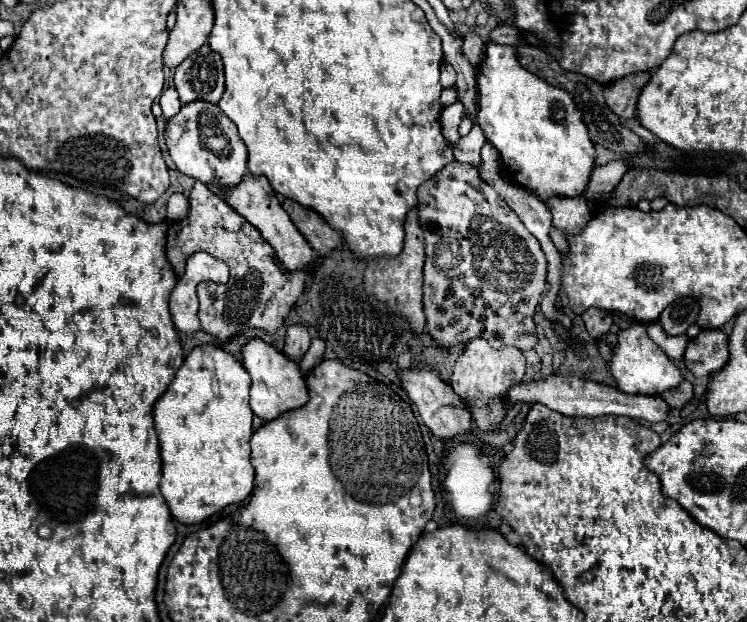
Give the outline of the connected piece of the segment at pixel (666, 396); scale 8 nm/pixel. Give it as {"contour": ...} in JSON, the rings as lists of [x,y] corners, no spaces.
{"contour":[[[682,381],[680,385],[664,391],[660,397],[662,397],[670,407],[682,409],[682,407],[692,399],[692,395],[694,395],[694,393],[692,393],[692,385],[690,385],[688,381]]]}

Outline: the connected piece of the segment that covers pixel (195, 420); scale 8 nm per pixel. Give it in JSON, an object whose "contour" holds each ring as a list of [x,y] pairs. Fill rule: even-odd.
{"contour":[[[214,345],[196,347],[178,369],[168,391],[154,405],[160,439],[160,491],[182,525],[210,519],[228,505],[246,501],[254,489],[250,465],[250,375],[230,353]]]}

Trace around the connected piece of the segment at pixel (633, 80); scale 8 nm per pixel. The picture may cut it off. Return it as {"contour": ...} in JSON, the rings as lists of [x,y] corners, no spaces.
{"contour":[[[638,73],[624,79],[618,79],[614,83],[604,85],[604,99],[606,105],[620,115],[620,119],[630,119],[636,115],[636,101],[640,95],[640,89],[650,79],[650,73]]]}

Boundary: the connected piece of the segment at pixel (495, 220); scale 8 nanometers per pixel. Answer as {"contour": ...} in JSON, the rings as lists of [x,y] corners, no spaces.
{"contour":[[[452,161],[418,187],[418,219],[424,231],[424,313],[430,337],[442,347],[482,337],[494,349],[512,345],[532,351],[538,343],[534,313],[546,289],[546,257],[508,203],[480,179],[474,165]]]}

